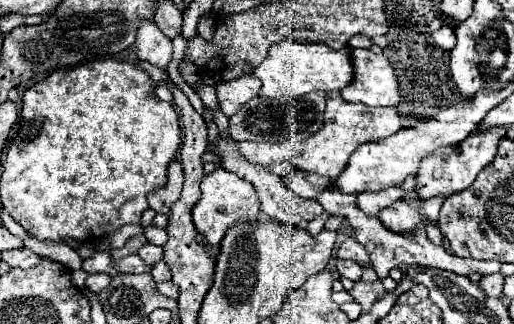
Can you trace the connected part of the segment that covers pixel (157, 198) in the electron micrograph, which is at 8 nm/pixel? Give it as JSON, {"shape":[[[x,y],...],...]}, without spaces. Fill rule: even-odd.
{"shape":[[[172,161],[170,169],[168,169],[168,183],[162,189],[156,189],[154,193],[150,193],[150,197],[148,197],[150,209],[154,209],[156,213],[162,213],[162,215],[170,215],[172,205],[180,199],[182,185],[184,185],[182,165],[178,161]]]}

